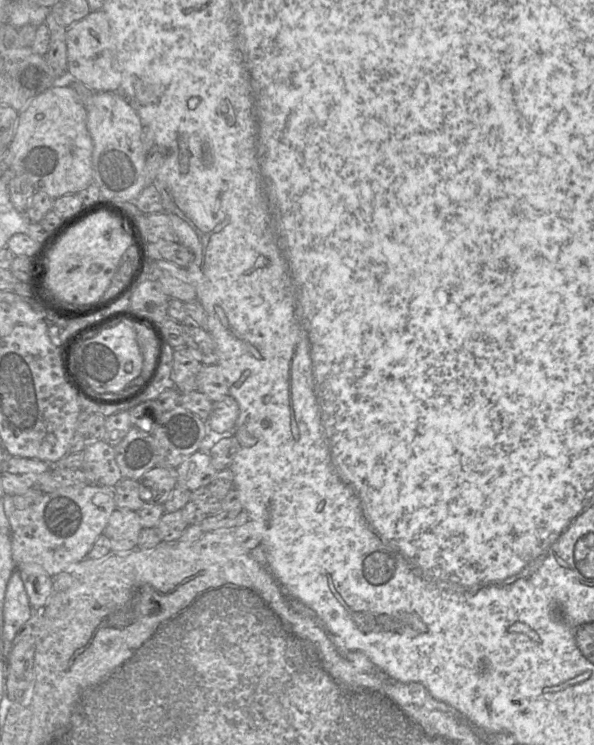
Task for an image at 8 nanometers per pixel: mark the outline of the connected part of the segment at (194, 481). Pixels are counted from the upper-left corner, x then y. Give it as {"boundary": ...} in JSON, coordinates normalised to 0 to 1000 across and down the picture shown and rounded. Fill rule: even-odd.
{"boundary":[[[335,604],[308,619],[296,632],[298,652],[306,652],[322,660],[352,651],[365,635],[352,611]]]}

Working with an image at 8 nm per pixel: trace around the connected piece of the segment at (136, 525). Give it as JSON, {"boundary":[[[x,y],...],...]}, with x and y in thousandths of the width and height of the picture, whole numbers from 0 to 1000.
{"boundary":[[[195,682],[184,694],[173,717],[185,726],[192,742],[215,742],[231,736],[239,711],[236,694],[229,686]]]}

